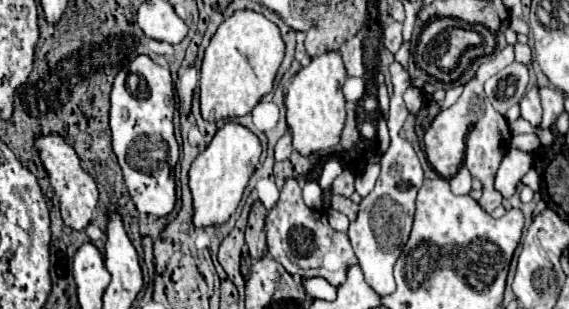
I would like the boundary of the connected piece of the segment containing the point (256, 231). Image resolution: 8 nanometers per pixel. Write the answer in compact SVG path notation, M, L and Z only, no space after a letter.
M254 202L250 216L248 216L248 226L246 226L246 244L250 248L252 260L260 260L268 248L264 242L264 220L266 220L266 208L262 202Z

